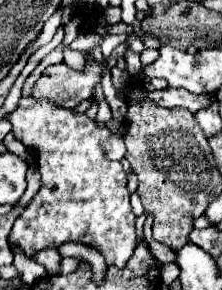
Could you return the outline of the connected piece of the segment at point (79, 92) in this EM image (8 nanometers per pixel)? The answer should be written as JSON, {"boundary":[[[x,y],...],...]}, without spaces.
{"boundary":[[[90,54],[84,72],[76,72],[64,62],[52,64],[32,86],[32,96],[64,104],[64,108],[76,108],[82,100],[92,96],[92,88],[102,80],[102,70],[104,66],[94,62]]]}

